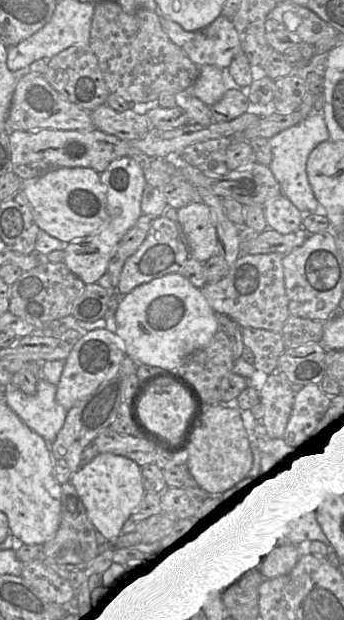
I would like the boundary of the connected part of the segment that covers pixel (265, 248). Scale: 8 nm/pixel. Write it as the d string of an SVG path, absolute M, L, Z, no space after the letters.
M267 227L248 246L242 248L242 255L280 253L287 255L302 246L310 234L304 228L290 233L280 234Z

